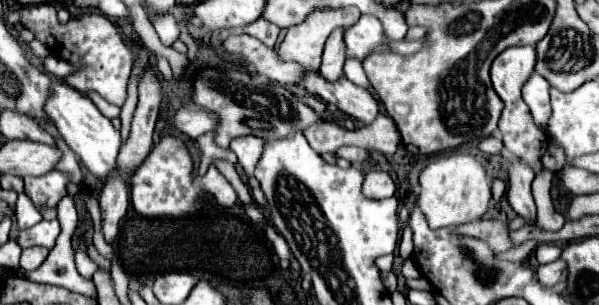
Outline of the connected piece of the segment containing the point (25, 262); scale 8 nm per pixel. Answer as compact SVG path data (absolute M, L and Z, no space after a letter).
M27 247L23 249L19 260L19 267L25 271L37 269L47 259L47 247Z

